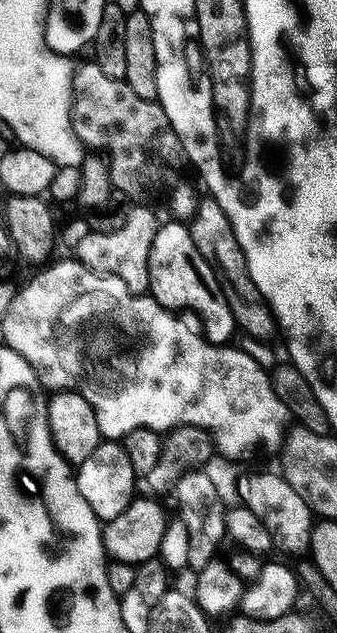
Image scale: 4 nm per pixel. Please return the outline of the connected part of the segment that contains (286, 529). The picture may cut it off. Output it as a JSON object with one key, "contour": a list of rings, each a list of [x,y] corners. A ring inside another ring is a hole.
{"contour":[[[277,470],[274,471],[250,471],[239,474],[238,497],[241,506],[252,509],[256,517],[268,529],[275,544],[286,551],[291,551],[294,557],[309,552],[310,549],[310,528],[314,526],[316,519],[312,514],[310,506],[288,485],[288,481]],[[302,551],[302,552],[301,552]]]}

